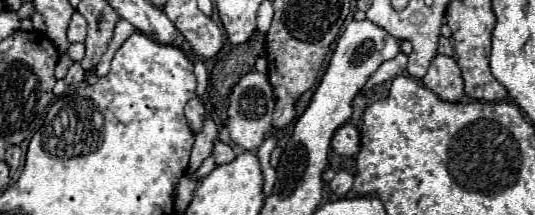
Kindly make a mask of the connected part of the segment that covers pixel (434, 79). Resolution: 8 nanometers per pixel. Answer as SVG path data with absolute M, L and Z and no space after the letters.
M437 54L423 78L423 84L445 102L459 102L465 96L461 68L451 56Z

